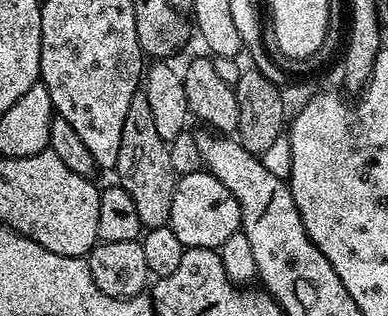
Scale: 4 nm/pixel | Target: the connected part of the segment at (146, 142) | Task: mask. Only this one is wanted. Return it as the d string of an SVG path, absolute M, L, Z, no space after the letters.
M141 92L134 94L124 116L124 132L120 132L120 156L116 160L114 170L116 175L118 174L117 185L122 186L128 196L132 196L133 202L136 203L136 212L146 230L165 226L170 220L176 181L174 158L170 155L170 149L160 132L156 132L148 96Z

